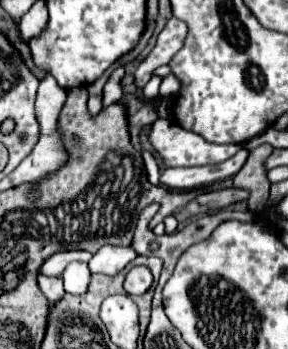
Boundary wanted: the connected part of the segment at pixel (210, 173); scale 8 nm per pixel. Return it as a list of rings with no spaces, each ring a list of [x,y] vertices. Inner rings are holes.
[[[241,148],[235,156],[229,160],[215,164],[215,166],[195,166],[195,168],[165,168],[161,172],[161,186],[171,190],[197,190],[201,186],[213,184],[217,180],[225,180],[229,176],[235,176],[241,166],[247,160],[247,150]]]

